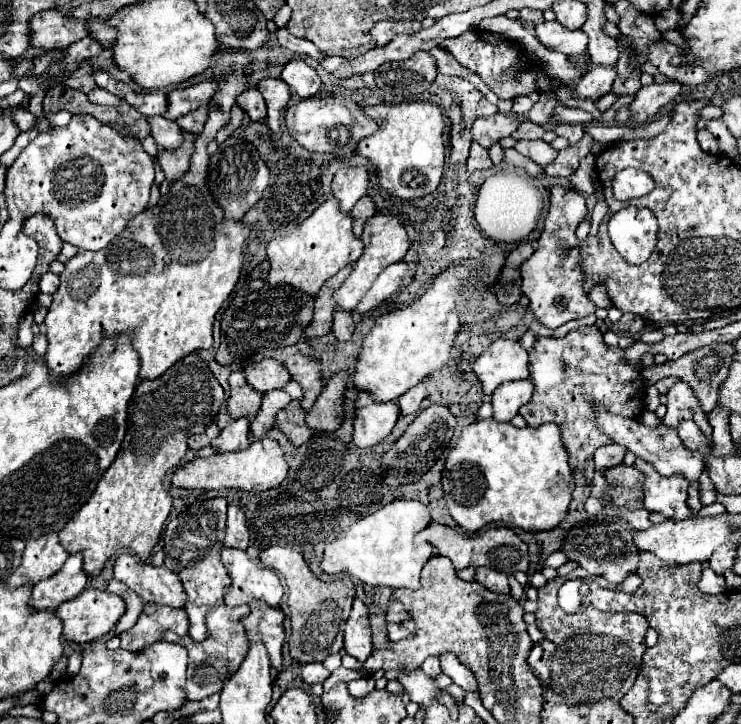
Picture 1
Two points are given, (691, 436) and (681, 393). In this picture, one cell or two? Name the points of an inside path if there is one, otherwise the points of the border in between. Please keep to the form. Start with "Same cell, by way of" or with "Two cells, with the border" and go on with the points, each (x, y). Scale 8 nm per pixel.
Two cells, with the border (677, 429), (682, 422), (693, 420), (710, 440)

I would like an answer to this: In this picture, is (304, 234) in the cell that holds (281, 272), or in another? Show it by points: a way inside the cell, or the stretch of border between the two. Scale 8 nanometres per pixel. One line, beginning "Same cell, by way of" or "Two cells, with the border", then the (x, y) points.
Same cell, by way of (298, 256)

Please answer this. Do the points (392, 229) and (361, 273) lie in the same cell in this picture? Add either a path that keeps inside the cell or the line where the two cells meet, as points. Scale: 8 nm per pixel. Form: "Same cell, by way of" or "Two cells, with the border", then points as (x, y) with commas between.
Same cell, by way of (373, 251)

